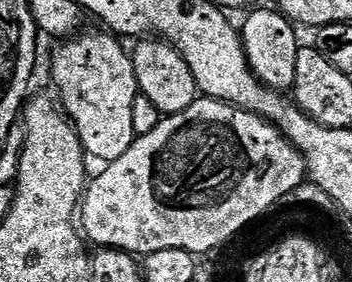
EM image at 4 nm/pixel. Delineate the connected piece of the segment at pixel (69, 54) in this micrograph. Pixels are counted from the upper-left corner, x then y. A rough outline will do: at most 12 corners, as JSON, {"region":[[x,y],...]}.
{"region":[[82,33],[53,58],[60,105],[108,164],[138,133],[130,51]]}

